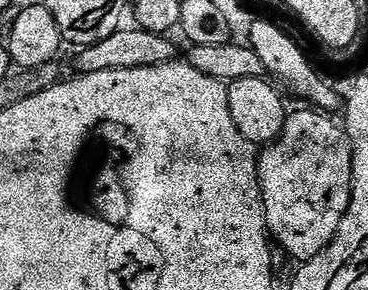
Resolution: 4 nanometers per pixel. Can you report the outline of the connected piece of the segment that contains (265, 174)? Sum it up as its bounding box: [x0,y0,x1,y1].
[258,107,352,262]

